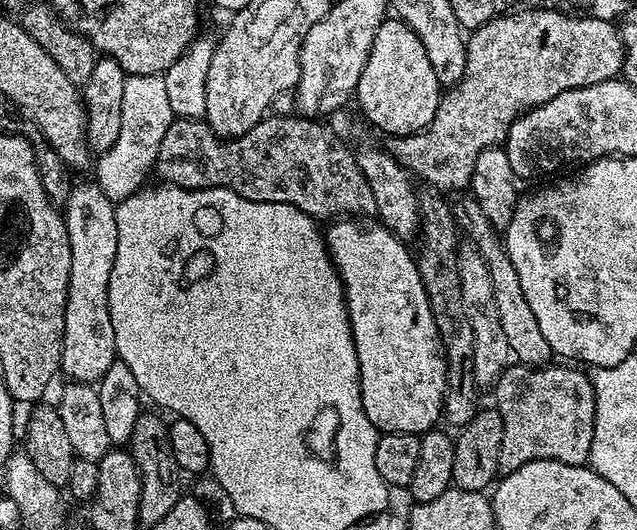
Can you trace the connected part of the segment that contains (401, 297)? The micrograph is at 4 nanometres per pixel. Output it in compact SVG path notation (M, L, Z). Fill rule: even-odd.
M340 218L326 228L328 253L344 282L344 300L348 304L354 350L358 354L362 410L366 410L366 418L370 418L380 434L431 432L439 425L436 423L441 423L446 390L446 362L438 326L434 314L430 314L430 302L413 253L408 253L409 245L379 222L373 222L369 228L364 224L367 223L356 218Z

